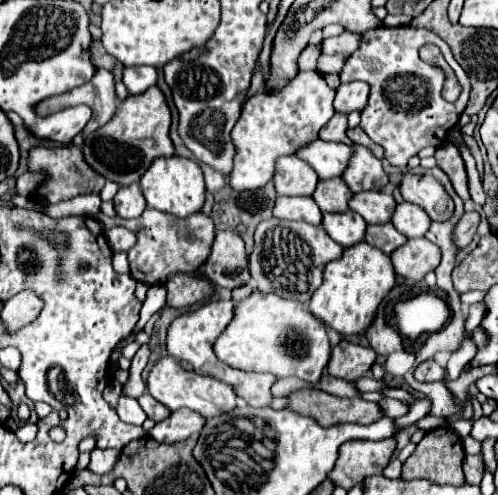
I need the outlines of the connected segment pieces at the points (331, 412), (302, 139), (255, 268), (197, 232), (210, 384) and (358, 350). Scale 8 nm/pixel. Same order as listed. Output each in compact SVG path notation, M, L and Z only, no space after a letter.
M297 390L289 394L289 408L303 416L311 416L323 428L341 422L371 424L383 418L383 412L375 402L365 402L361 398L337 398L319 390Z
M299 72L283 90L275 94L255 94L243 106L231 140L235 144L233 170L229 174L229 186L237 192L263 188L273 180L275 160L279 156L295 154L301 146L313 142L319 130L331 120L335 90L331 90L319 72Z
M271 218L271 220L263 220L263 224L259 224L255 228L255 248L249 254L249 272L261 292L271 292L271 294L277 294L283 298L309 302L313 292L323 282L321 276L323 276L325 264L331 260L337 260L341 254L343 254L343 248L335 240L329 238L329 234L323 230L323 226L311 226L307 222L287 222L287 220Z
M147 208L139 218L133 218L131 232L137 236L135 246L129 250L131 278L149 286L165 284L167 278L175 272L187 274L197 270L207 260L215 238L213 220L203 212L195 212L195 216L187 218L175 218L155 208Z
M163 356L153 364L153 368L149 372L149 378L147 378L147 390L155 400L165 404L170 411L176 411L183 407L191 408L205 418L219 416L219 414L229 412L229 410L233 410L235 406L241 404L241 400L235 396L231 386L227 386L225 382L219 382L215 378L209 378L209 376L187 372L171 356Z
M341 340L331 350L331 360L327 364L327 372L333 378L343 378L353 382L355 378L363 376L367 370L371 370L375 362L375 350L365 348L361 344L355 344L351 340Z

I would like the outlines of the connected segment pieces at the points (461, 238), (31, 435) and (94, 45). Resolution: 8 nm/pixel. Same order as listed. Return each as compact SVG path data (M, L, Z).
M465 212L459 218L459 222L455 226L455 232L453 232L453 240L455 240L455 246L459 250L463 250L471 244L473 236L477 232L477 224L479 224L479 214L477 212Z
M27 422L27 424L19 426L19 430L17 430L15 434L17 434L17 438L19 438L21 442L31 442L31 440L35 440L35 436L37 436L37 424Z
M93 40L93 42L91 42L89 52L91 52L91 62L95 64L95 68L105 68L105 70L111 70L111 68L113 68L115 58L105 52L105 48L101 46L99 40Z

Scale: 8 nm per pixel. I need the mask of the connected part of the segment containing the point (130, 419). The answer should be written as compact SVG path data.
M119 398L119 404L117 404L117 414L123 422L127 424L135 424L135 426L141 426L145 422L145 412L141 410L141 406L137 404L137 400L133 398Z

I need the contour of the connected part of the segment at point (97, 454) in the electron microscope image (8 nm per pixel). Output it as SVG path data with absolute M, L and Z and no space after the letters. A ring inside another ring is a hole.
M93 448L91 450L91 462L89 462L89 470L95 474L107 474L109 468L113 468L115 460L119 458L119 450L101 450L101 448Z

